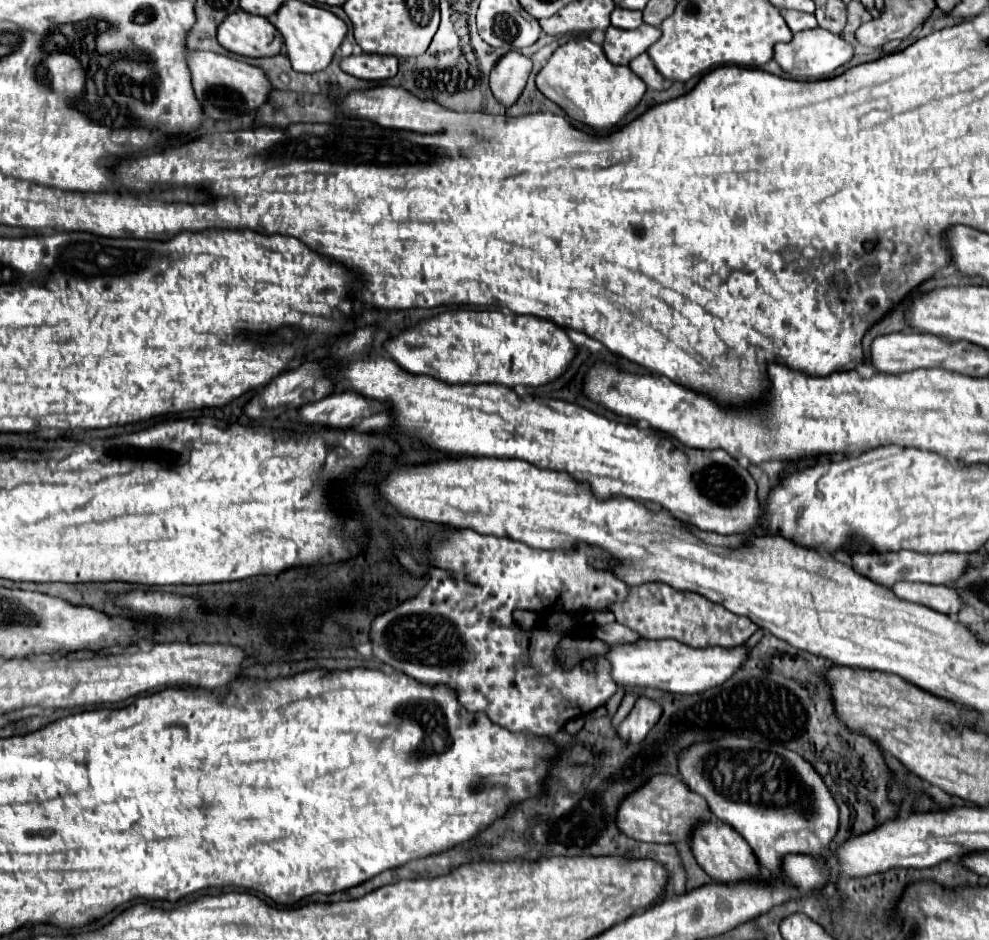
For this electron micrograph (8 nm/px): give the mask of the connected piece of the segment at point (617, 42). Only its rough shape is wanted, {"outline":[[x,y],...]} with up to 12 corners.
{"outline":[[645,23],[631,31],[609,27],[603,49],[611,63],[629,65],[659,37]]}

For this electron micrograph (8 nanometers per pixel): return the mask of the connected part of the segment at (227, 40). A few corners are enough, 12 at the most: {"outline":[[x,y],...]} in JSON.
{"outline":[[235,11],[217,29],[227,51],[269,57],[283,37],[269,19]]}

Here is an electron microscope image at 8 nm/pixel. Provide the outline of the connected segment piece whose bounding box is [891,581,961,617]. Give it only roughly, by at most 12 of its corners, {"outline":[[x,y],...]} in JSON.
{"outline":[[895,583],[905,601],[957,615],[961,599],[947,585]]}

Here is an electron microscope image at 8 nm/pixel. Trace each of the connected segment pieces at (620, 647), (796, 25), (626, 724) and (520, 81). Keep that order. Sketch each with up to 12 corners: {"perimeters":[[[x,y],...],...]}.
{"perimeters":[[[675,639],[609,645],[621,687],[701,693],[727,681],[747,649]],[[781,11],[793,33],[817,27],[815,15]],[[637,699],[619,725],[619,737],[641,743],[661,717],[661,707]],[[509,51],[491,71],[489,85],[501,105],[521,95],[531,59]]]}

